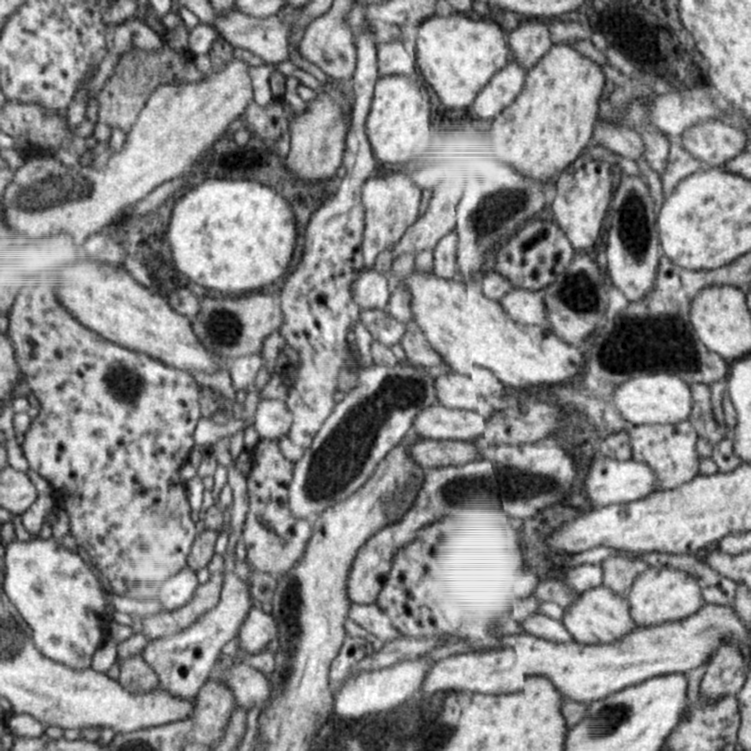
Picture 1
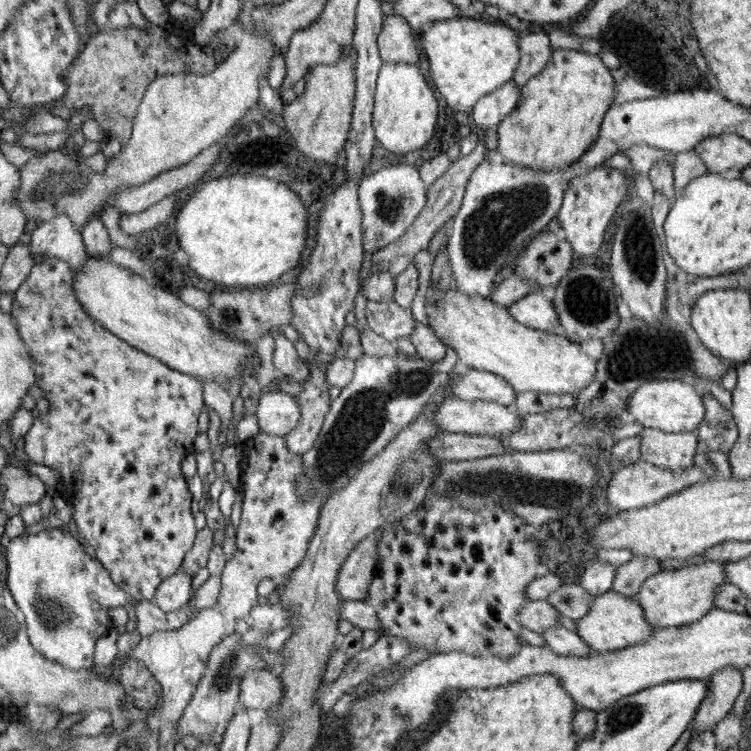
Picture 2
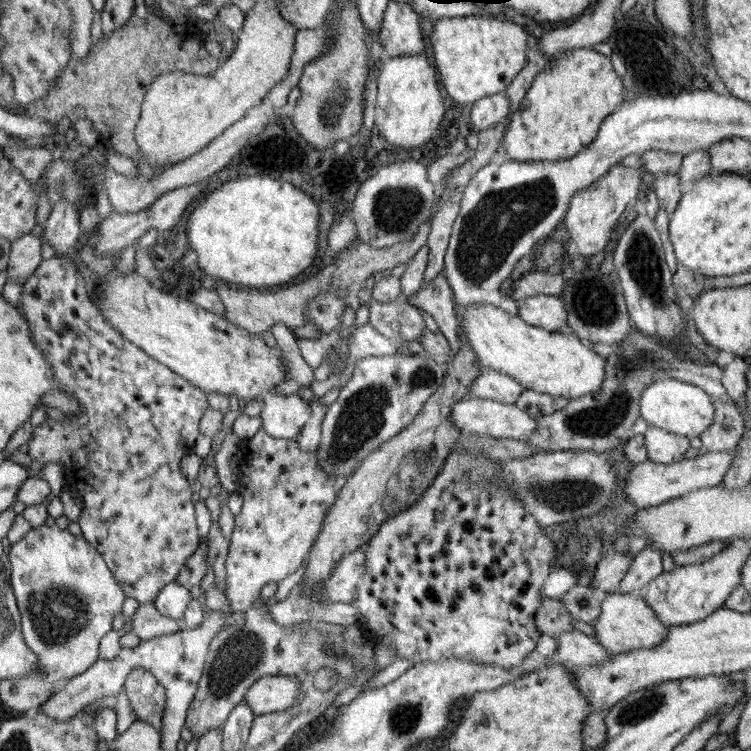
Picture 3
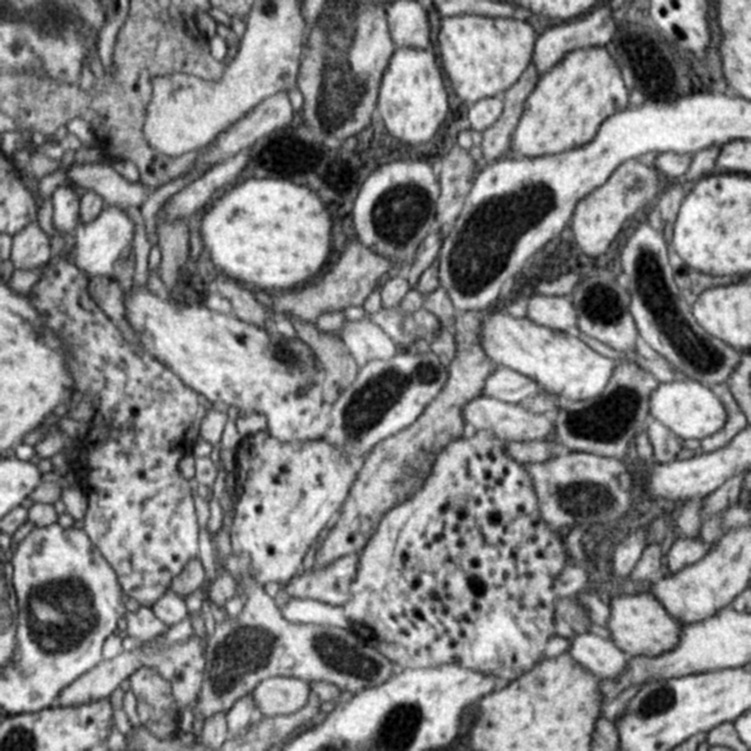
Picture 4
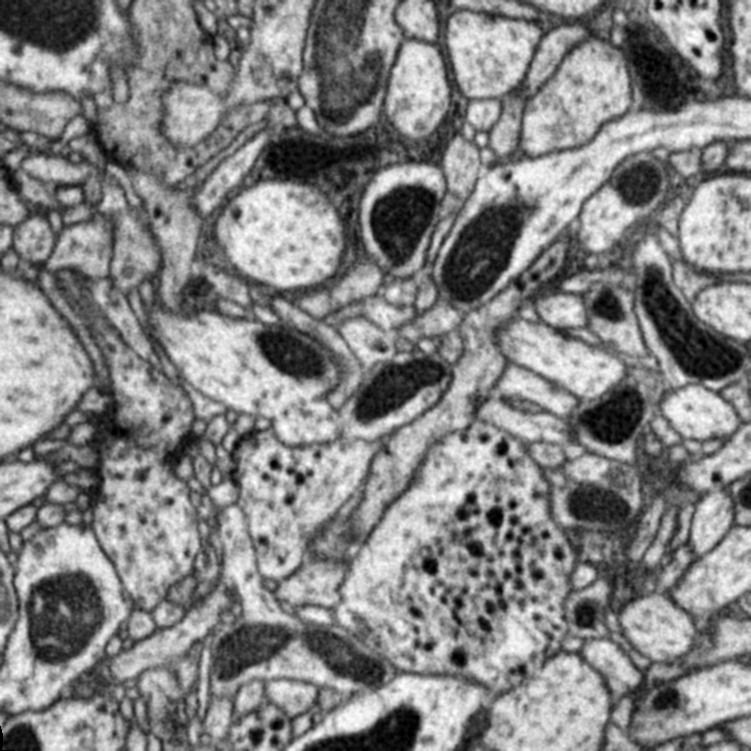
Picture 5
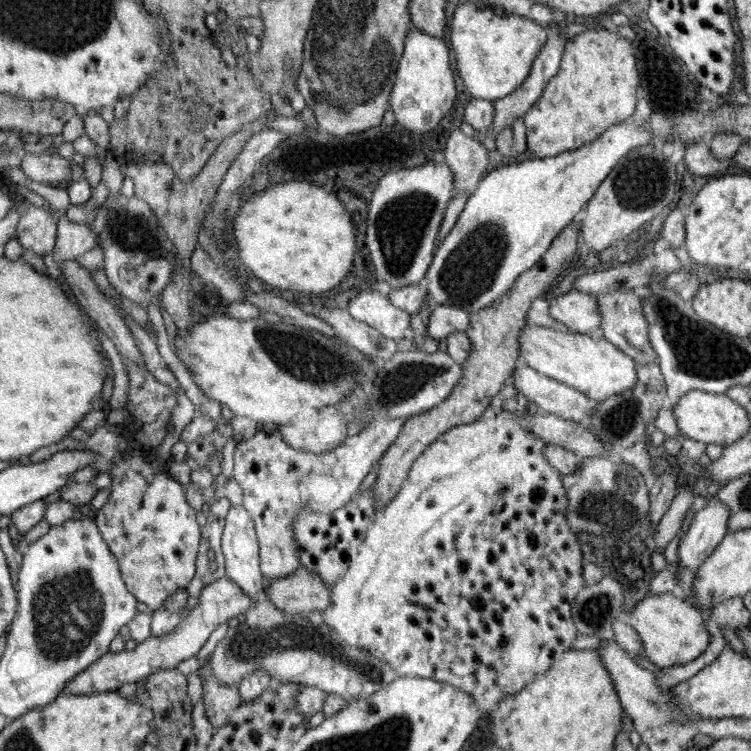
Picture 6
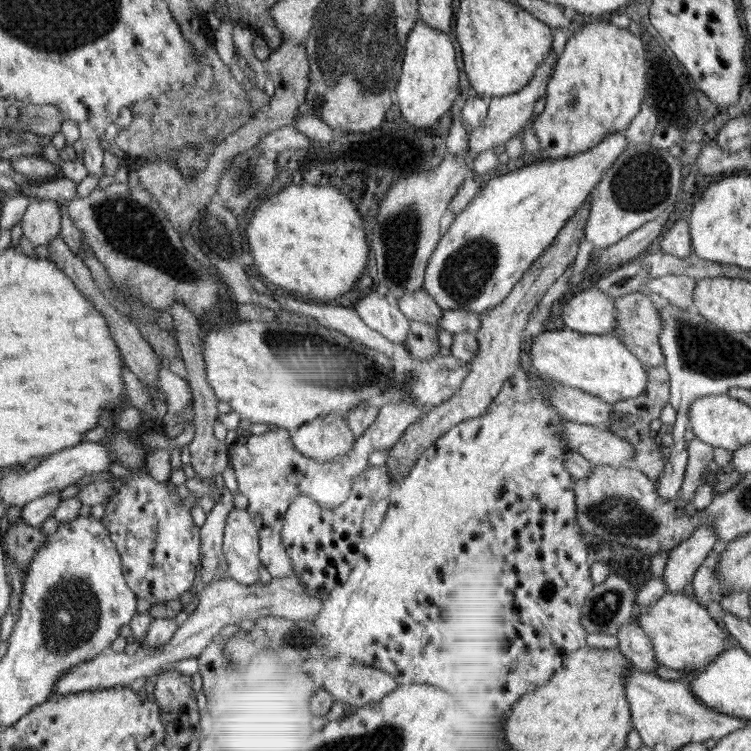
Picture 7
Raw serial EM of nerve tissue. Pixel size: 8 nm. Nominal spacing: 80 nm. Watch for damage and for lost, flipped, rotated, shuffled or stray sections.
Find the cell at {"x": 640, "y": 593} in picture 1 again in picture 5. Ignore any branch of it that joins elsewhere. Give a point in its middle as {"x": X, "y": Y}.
{"x": 717, "y": 580}

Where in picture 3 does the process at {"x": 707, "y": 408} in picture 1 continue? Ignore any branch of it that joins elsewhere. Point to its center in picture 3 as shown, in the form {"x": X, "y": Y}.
{"x": 724, "y": 437}

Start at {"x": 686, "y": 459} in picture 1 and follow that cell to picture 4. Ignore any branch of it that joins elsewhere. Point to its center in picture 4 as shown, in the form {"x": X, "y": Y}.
{"x": 666, "y": 445}

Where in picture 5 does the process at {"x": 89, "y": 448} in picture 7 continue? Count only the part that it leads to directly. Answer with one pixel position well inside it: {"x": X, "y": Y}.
{"x": 8, "y": 487}

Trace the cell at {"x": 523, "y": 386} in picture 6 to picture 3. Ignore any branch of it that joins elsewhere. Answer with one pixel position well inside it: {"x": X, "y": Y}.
{"x": 495, "y": 385}

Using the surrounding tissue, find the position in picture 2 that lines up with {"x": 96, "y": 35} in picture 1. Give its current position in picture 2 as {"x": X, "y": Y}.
{"x": 95, "y": 29}

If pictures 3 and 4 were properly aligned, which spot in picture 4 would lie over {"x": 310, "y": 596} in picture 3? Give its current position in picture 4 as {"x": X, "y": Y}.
{"x": 310, "y": 596}

